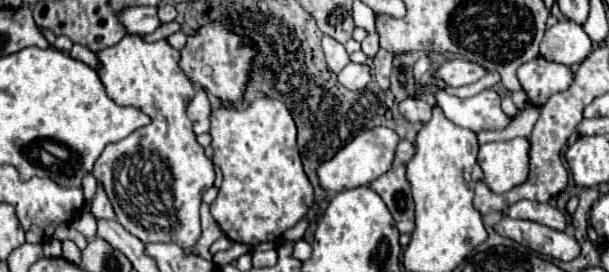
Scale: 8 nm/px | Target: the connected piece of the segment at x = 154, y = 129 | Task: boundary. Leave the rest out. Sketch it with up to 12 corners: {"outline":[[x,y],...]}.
{"outline":[[167,41],[97,51],[117,105],[151,123],[93,165],[117,221],[195,253],[215,181]]}

